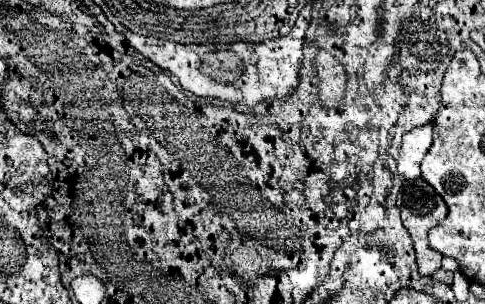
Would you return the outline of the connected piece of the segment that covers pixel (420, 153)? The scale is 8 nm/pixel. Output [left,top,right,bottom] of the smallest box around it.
[398,121,434,181]

